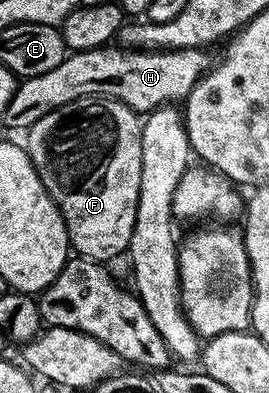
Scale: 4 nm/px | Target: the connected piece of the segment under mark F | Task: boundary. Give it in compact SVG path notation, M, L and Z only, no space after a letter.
M78 98L76 102L65 104L61 108L57 108L53 112L49 112L45 116L41 116L41 120L37 120L37 124L33 124L26 131L25 149L27 155L31 157L33 168L37 172L37 176L41 178L41 184L45 184L45 188L49 192L49 196L57 204L57 208L61 212L61 216L67 222L67 240L70 249L74 251L80 258L90 258L92 262L100 264L110 263L110 258L115 258L120 253L126 251L129 240L133 236L133 220L137 220L137 196L141 192L141 118L134 110L123 102L119 102L116 98Z

